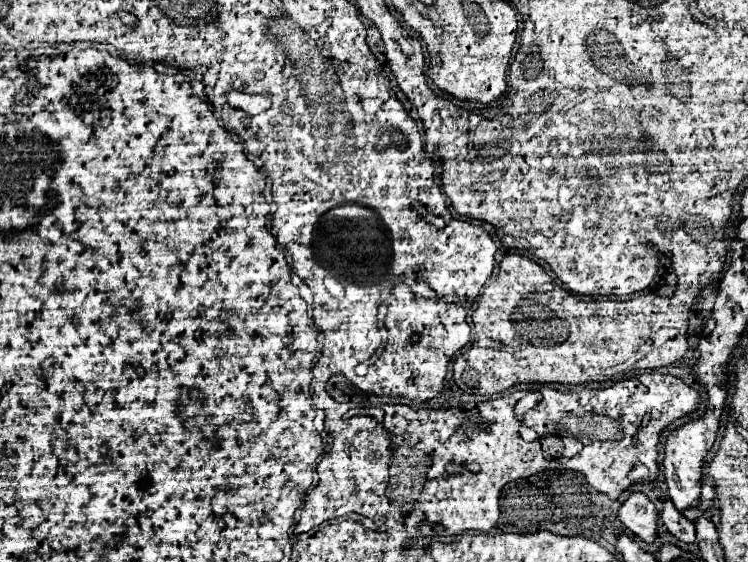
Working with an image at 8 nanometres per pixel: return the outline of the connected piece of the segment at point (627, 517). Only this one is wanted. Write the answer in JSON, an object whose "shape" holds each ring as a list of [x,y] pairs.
{"shape":[[[634,492],[618,510],[620,522],[632,530],[646,544],[652,544],[658,534],[658,512],[654,504],[642,494]]]}

